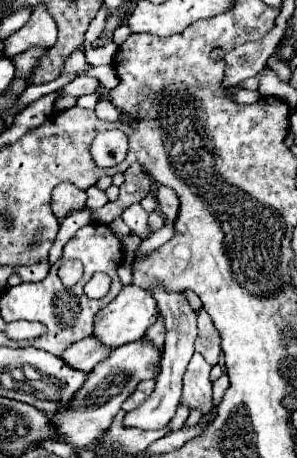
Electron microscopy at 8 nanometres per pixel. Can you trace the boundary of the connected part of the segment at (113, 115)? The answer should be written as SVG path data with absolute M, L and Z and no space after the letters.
M100 100L94 112L98 114L100 120L106 120L106 122L116 122L120 118L120 110L110 100Z

